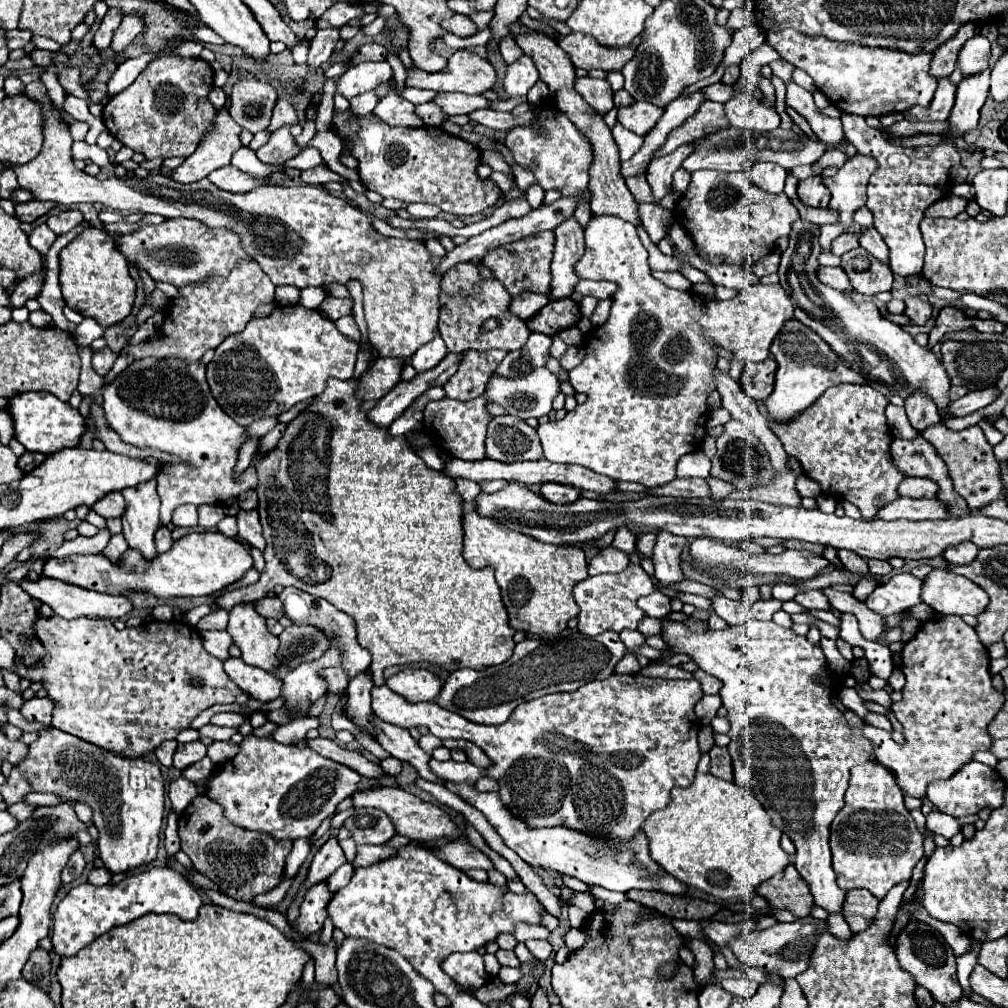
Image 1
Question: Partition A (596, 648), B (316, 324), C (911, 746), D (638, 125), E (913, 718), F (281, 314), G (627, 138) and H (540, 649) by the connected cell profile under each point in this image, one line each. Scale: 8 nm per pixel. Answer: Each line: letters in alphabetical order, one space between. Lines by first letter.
A H
B F
C E
D
G

